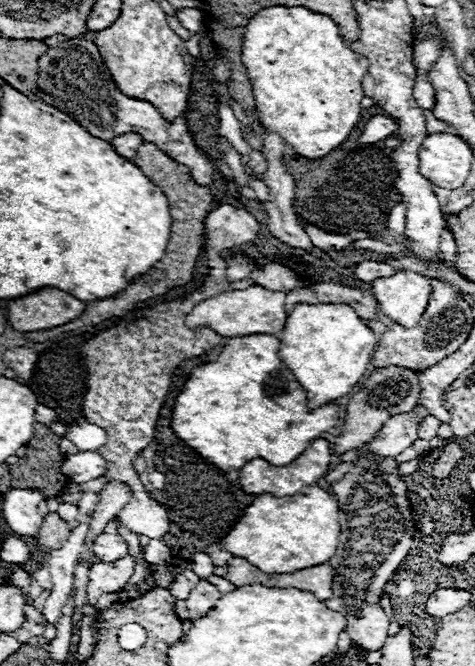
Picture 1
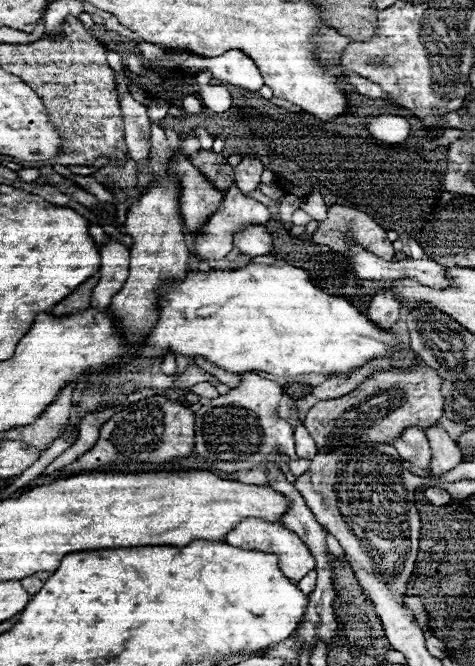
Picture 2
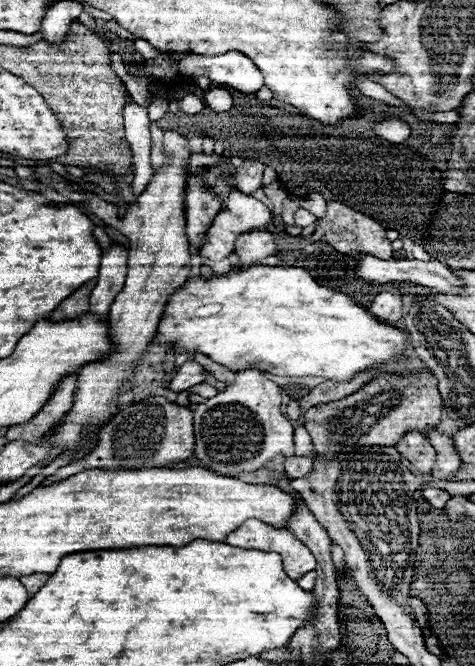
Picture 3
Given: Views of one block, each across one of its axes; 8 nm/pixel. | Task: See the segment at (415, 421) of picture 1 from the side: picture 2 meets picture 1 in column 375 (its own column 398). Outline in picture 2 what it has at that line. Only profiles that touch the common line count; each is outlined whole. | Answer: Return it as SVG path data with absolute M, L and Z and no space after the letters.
M406 428L402 432L402 436L392 446L398 450L398 454L404 460L412 462L414 466L418 466L422 470L430 468L432 450L430 450L430 444L426 440L426 434L420 428Z

